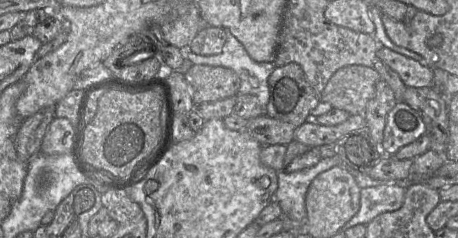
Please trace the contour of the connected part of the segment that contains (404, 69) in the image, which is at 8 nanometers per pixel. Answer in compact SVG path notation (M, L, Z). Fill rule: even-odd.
M379 47L378 58L395 71L407 87L433 86L433 69L387 47Z

